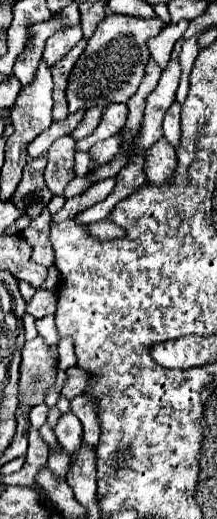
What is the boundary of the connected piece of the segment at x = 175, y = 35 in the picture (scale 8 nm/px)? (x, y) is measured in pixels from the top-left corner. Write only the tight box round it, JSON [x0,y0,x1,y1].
[147,19,189,69]

